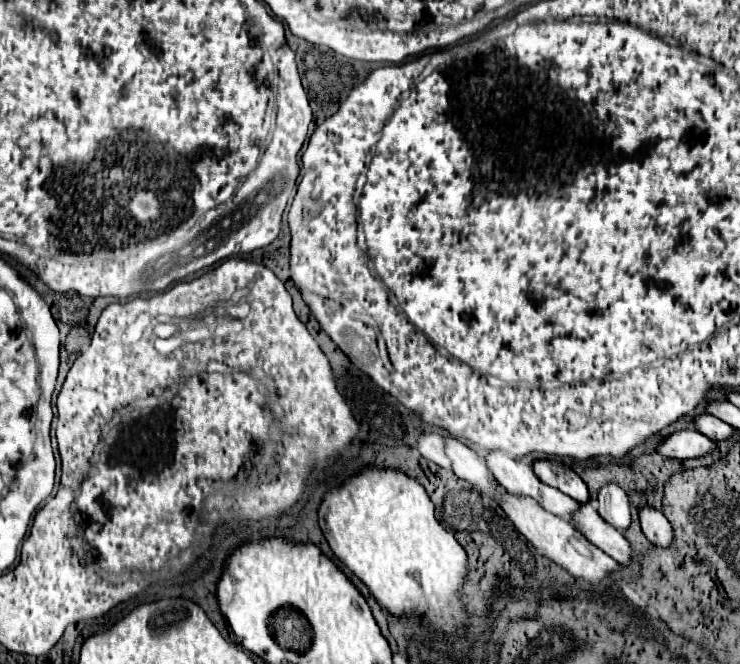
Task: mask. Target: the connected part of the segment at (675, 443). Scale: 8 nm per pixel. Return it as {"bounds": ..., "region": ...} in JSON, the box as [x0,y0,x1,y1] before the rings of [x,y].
{"bounds":[657,430,717,460],"region":[[[683,430],[677,432],[673,436],[669,436],[669,440],[665,440],[657,452],[661,452],[667,458],[677,458],[677,460],[689,460],[689,458],[701,458],[707,454],[713,454],[717,450],[717,444],[713,440],[709,440],[707,436],[703,436],[697,430]]]}

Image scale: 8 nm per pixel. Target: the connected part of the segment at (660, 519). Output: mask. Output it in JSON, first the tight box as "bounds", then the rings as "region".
{"bounds":[639,508,673,548],"region":[[[643,508],[639,512],[639,518],[641,518],[641,528],[643,528],[643,534],[647,536],[647,540],[659,548],[669,548],[673,544],[673,528],[669,524],[669,520],[653,510],[653,508]]]}

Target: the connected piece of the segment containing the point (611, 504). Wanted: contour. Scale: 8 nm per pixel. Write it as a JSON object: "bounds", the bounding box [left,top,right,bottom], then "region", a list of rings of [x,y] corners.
{"bounds":[599,484,631,530],"region":[[[607,484],[599,490],[599,516],[617,530],[627,530],[631,524],[631,508],[627,492],[615,484]]]}

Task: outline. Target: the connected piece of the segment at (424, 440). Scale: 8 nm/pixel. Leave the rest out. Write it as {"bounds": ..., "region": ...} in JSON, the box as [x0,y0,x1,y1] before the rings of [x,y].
{"bounds":[417,432,451,470],"region":[[[431,432],[431,434],[421,434],[419,442],[417,442],[417,450],[421,452],[421,456],[429,462],[435,462],[437,466],[451,470],[451,460],[445,454],[445,440],[441,434]]]}

